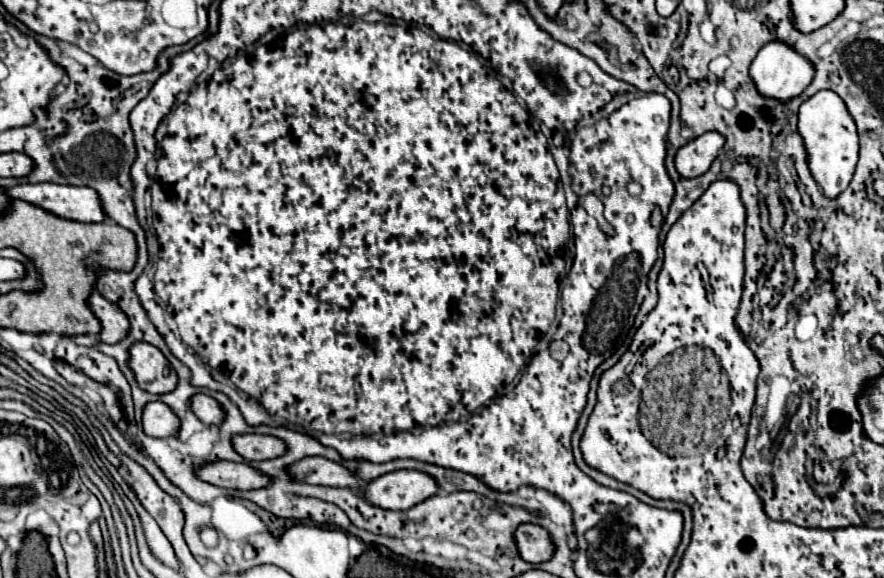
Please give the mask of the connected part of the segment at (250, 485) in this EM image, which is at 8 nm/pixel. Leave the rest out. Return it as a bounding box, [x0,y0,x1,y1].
[198,461,272,489]

